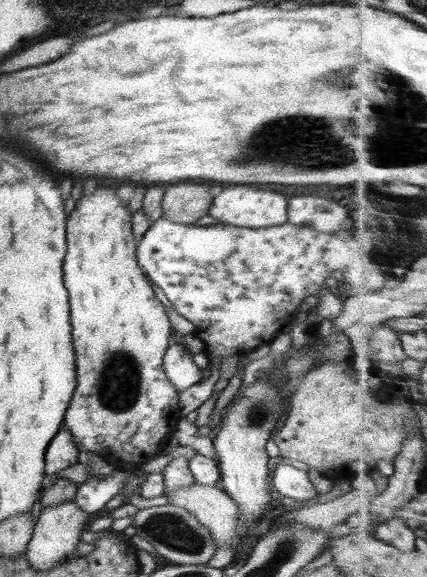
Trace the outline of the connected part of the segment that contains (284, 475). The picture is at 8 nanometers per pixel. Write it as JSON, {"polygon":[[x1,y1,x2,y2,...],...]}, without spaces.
{"polygon":[[279,464,271,472,273,485,281,496,295,501,307,501,317,497,318,491,311,483,308,473,288,464]]}

